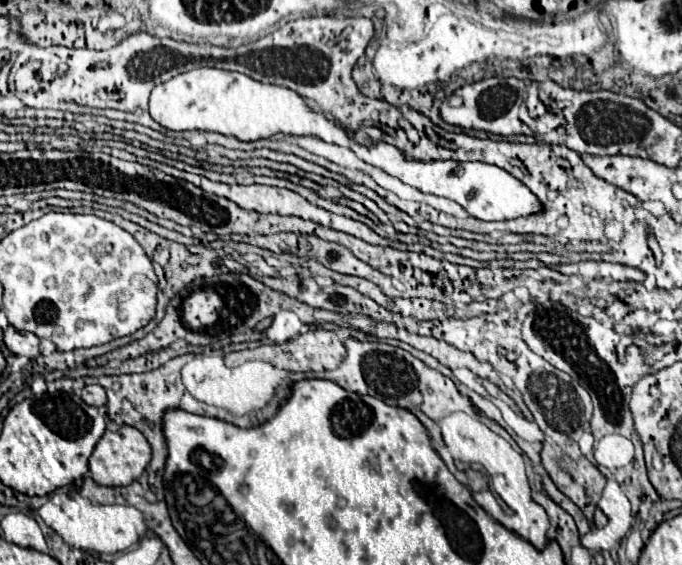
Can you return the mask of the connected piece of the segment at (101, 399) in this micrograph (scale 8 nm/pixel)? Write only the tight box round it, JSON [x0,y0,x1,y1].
[81,384,107,406]

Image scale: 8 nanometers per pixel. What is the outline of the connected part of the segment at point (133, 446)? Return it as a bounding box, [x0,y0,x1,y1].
[89,426,151,486]

